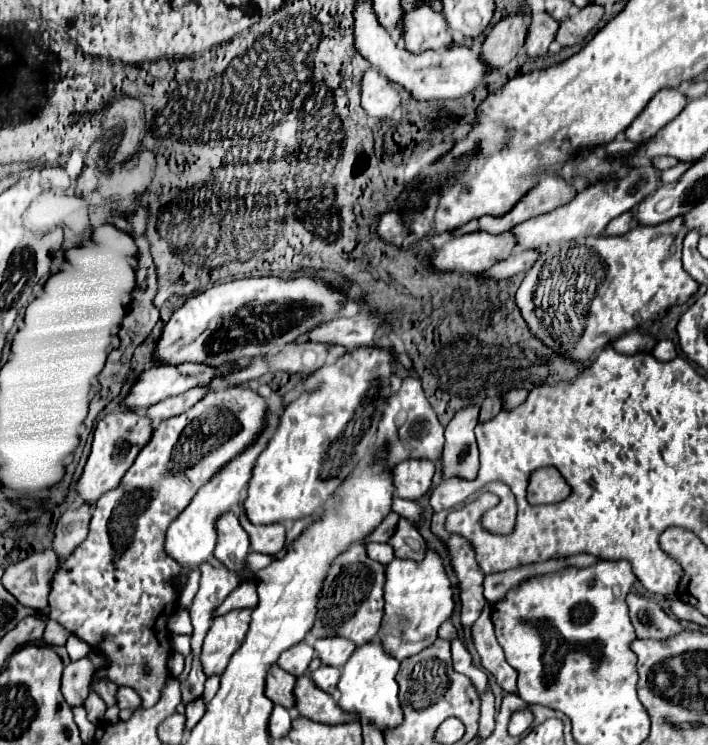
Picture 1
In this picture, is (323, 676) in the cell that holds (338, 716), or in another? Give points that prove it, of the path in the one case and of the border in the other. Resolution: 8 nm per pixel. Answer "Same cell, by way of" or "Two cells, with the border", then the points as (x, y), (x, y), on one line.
Two cells, with the border (309, 674), (309, 676), (312, 678), (312, 681), (314, 681), (314, 683), (320, 689), (322, 689), (322, 691), (327, 691), (330, 695), (336, 696)

